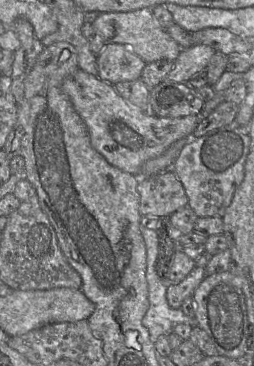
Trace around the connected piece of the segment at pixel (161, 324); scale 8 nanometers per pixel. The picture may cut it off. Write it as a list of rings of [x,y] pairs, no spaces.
[[[141,226],[141,233],[147,251],[146,279],[149,298],[149,308],[142,324],[148,329],[150,339],[155,344],[161,335],[170,334],[176,325],[185,323],[194,327],[197,323],[195,319],[185,315],[181,309],[174,309],[168,303],[167,287],[170,283],[161,279],[156,272],[159,231]]]

